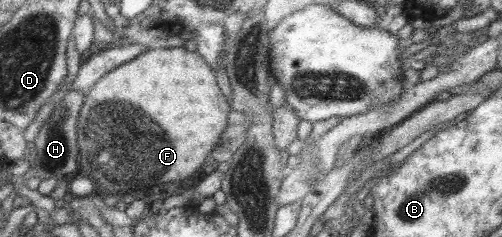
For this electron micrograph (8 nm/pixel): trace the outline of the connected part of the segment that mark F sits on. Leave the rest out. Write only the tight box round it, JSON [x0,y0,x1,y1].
[75,46,230,195]

